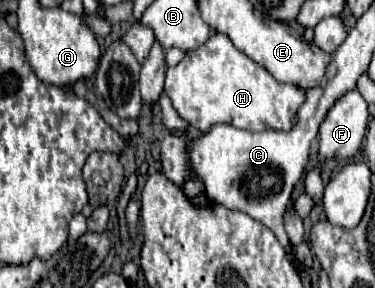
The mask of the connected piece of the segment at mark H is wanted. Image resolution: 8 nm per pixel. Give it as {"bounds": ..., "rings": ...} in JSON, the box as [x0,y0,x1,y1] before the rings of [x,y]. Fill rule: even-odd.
{"bounds":[164,32,304,132],"rings":[[[216,32],[196,50],[186,52],[180,64],[166,70],[164,92],[170,96],[176,112],[196,130],[208,132],[214,124],[232,124],[242,130],[290,130],[296,110],[304,102],[304,90],[296,84],[282,84],[244,52],[228,36]]]}

